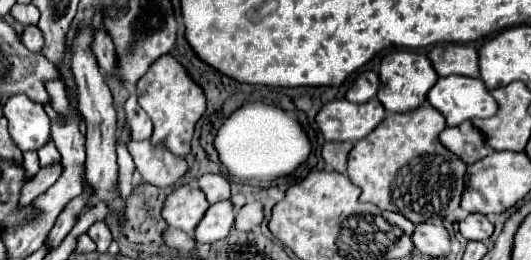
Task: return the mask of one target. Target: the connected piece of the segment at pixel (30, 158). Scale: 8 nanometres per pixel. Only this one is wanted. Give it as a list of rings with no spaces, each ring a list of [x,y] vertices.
[[[36,151],[23,153],[23,167],[25,168],[26,177],[34,177],[40,170],[39,157]]]

